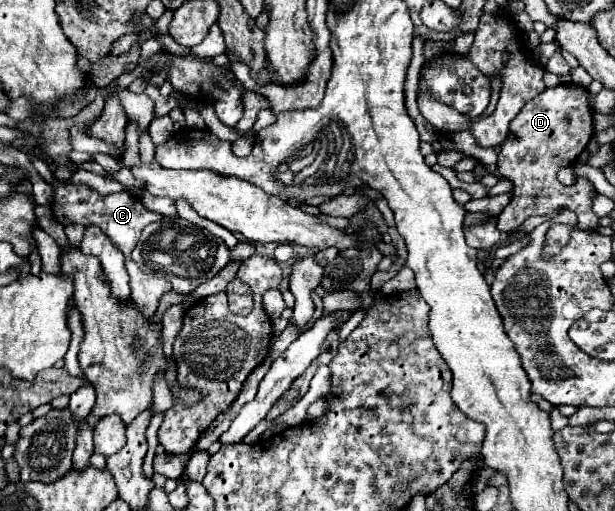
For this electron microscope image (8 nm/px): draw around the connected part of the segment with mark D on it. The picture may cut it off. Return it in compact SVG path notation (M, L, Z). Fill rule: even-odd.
M558 85L544 89L538 97L522 107L522 111L510 123L510 133L500 147L498 173L514 183L514 199L506 205L496 223L500 231L516 231L526 217L548 215L560 207L566 207L578 215L578 229L598 229L598 217L592 211L596 191L585 177L575 184L565 186L556 179L560 167L572 165L584 147L594 137L592 119L588 119L588 91L580 85Z

